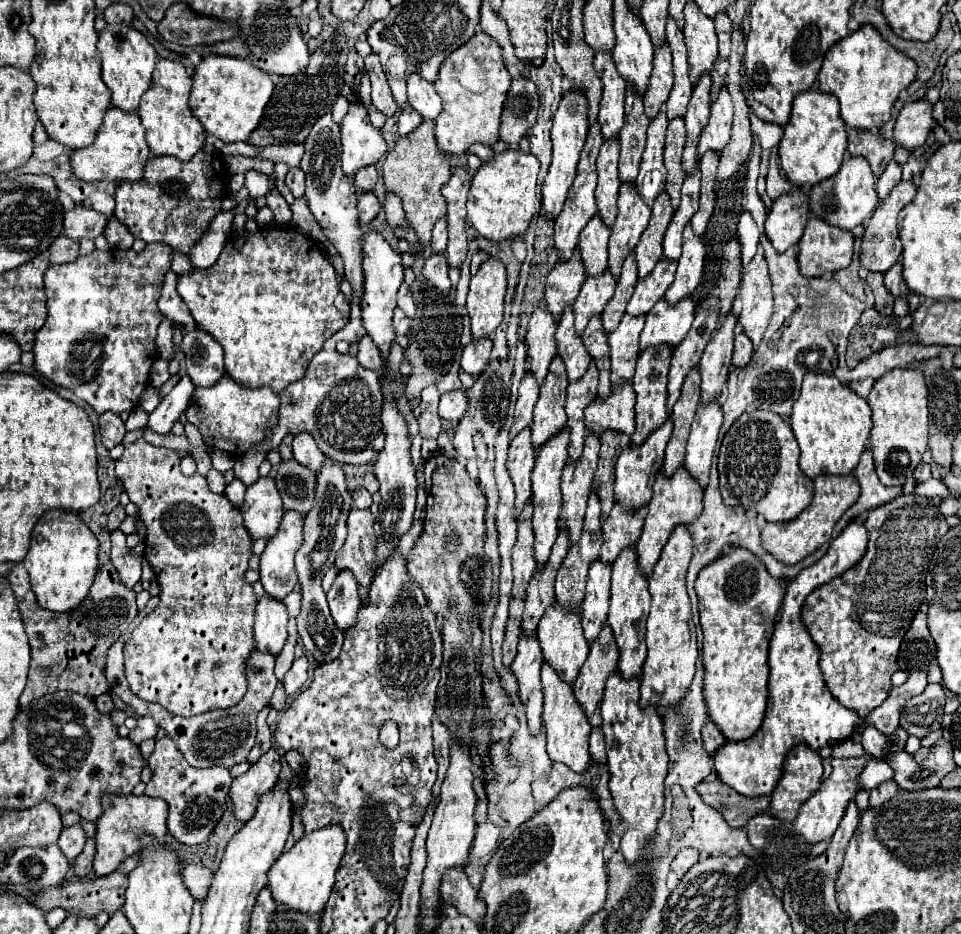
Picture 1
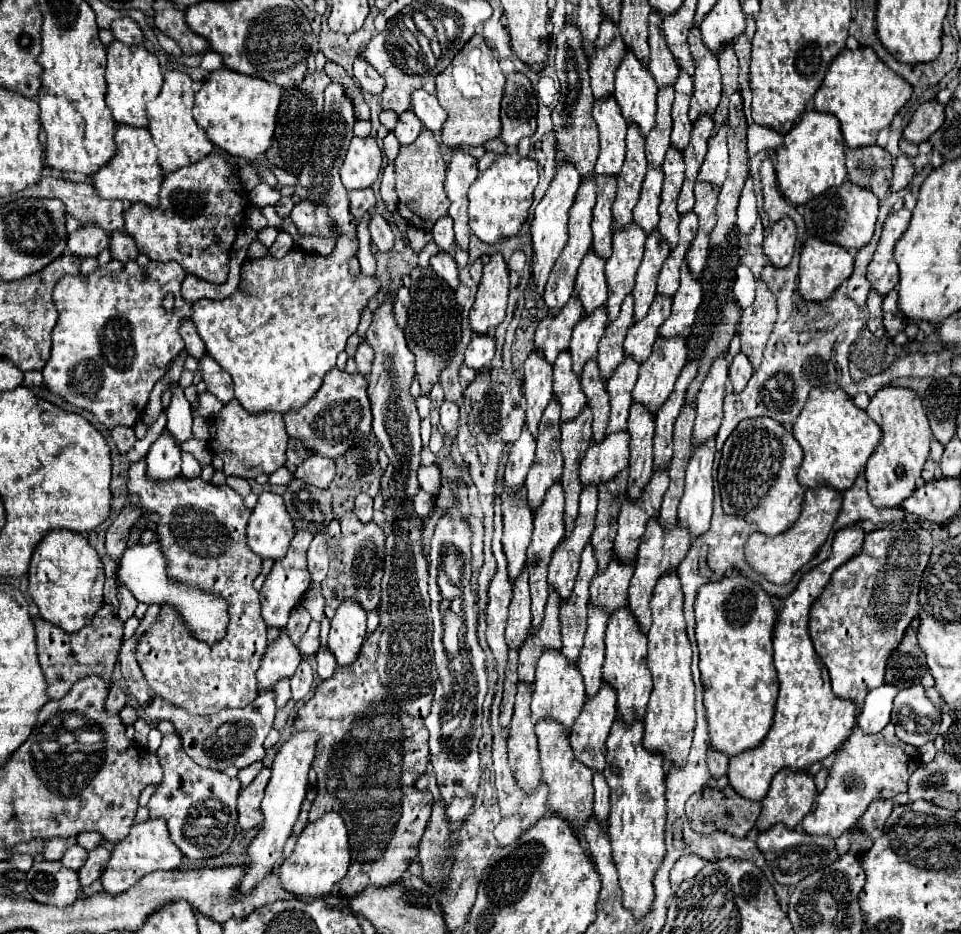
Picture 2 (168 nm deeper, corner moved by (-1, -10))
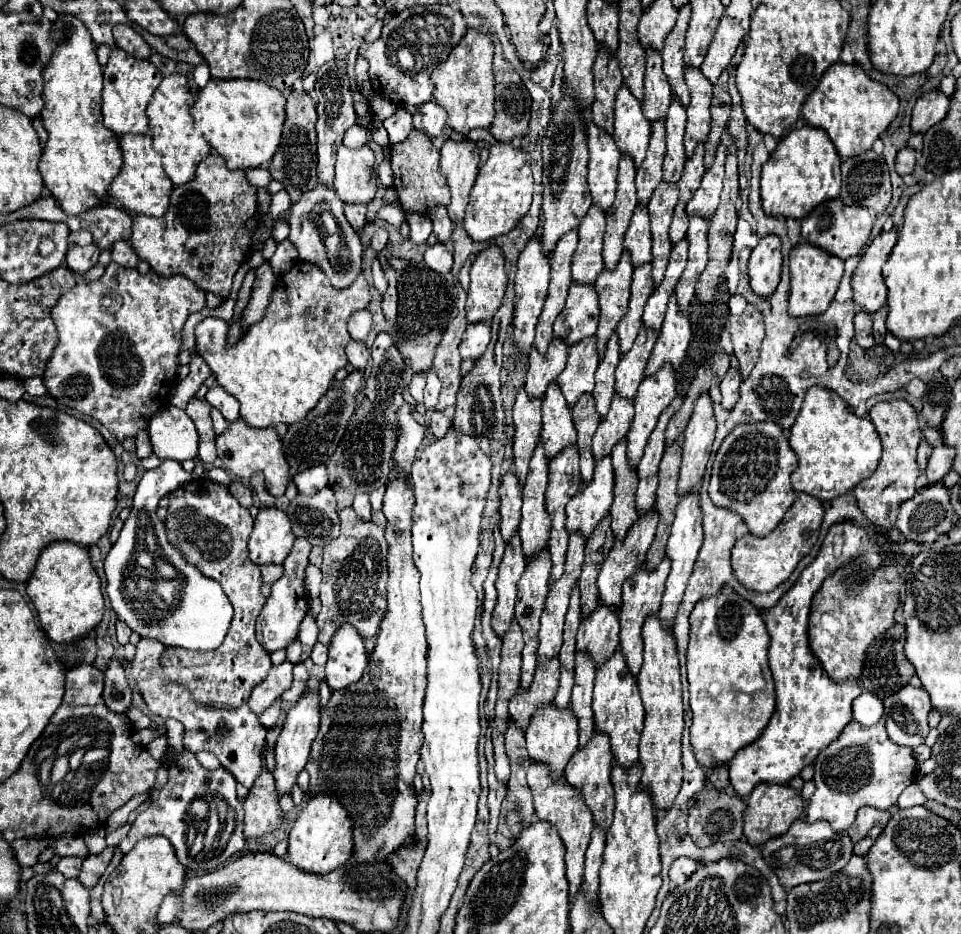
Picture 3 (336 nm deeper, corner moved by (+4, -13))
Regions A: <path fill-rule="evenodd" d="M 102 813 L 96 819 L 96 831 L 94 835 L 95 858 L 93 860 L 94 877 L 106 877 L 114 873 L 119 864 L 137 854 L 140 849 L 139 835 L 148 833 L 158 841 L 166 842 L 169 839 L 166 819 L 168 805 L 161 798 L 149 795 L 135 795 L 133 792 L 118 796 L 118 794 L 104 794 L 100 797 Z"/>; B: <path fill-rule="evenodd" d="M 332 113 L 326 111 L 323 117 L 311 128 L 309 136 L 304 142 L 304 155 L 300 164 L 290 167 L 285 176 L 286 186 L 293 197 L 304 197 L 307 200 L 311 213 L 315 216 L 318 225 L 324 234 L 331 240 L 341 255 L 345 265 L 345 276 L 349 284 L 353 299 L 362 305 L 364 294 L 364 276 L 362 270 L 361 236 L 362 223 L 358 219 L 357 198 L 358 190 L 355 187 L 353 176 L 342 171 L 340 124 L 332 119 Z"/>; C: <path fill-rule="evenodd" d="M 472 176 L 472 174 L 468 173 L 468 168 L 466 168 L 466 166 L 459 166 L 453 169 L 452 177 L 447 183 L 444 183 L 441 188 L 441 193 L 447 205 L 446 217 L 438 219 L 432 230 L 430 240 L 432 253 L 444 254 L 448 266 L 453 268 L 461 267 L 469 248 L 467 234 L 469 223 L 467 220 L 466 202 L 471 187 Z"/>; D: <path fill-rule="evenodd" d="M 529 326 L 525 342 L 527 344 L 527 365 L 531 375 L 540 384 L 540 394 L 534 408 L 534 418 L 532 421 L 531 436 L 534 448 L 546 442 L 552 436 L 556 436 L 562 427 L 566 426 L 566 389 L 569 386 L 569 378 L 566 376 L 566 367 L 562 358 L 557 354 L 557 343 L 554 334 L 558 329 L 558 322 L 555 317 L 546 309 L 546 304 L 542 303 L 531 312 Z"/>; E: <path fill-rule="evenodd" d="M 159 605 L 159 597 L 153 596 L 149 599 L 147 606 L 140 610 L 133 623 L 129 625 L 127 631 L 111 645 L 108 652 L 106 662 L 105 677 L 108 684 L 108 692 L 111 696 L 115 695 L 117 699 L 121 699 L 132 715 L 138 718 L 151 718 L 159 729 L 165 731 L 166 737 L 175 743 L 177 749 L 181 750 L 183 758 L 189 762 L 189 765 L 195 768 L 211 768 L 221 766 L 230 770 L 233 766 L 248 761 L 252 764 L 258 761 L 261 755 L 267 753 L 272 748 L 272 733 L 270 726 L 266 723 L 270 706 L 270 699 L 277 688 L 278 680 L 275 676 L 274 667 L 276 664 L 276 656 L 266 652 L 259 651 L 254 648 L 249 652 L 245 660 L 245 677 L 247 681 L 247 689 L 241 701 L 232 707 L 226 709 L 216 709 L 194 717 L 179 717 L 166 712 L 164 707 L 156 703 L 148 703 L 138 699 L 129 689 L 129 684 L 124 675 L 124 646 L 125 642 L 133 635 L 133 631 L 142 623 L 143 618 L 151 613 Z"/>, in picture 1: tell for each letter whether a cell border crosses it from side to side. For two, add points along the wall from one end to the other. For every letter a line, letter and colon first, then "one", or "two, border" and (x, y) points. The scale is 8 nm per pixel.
A: one
B: two, border (298, 165), (305, 180), (304, 196)
C: two, border (446, 217), (447, 242), (444, 254)
D: two, border (557, 355), (548, 364), (548, 370), (543, 382), (540, 384)
E: two, border (269, 704), (267, 703), (257, 714), (255, 720), (255, 739), (246, 759)

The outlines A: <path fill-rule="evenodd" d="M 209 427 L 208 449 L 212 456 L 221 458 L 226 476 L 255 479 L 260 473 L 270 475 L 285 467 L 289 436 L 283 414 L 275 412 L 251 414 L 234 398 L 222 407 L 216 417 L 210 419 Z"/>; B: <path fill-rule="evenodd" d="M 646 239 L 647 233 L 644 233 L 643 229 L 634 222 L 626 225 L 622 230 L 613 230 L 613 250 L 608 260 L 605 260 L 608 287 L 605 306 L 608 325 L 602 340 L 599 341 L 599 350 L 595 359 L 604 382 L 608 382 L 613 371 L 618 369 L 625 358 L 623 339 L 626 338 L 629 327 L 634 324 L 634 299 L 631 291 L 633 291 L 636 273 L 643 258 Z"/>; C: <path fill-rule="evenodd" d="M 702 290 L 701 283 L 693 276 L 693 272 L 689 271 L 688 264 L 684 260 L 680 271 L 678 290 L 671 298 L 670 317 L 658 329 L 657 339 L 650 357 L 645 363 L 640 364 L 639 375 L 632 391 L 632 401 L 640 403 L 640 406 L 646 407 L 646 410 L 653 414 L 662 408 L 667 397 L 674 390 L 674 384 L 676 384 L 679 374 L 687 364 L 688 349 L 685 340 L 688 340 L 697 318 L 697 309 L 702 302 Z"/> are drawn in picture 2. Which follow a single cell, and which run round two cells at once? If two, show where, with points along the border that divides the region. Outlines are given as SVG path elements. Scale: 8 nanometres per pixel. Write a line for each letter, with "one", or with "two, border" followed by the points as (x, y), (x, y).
A: one
B: two, border (630, 294), (622, 301), (617, 316), (608, 325)
C: two, border (657, 337), (681, 337), (684, 340)

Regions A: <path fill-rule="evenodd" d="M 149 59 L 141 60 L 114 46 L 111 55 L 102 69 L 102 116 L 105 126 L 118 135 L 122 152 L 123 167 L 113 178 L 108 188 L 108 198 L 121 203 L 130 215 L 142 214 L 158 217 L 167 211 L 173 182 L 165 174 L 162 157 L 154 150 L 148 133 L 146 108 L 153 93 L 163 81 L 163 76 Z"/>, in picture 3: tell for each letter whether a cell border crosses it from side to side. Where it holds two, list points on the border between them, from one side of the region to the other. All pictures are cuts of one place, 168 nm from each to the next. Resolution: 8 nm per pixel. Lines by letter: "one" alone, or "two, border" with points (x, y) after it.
A: two, border (147, 133), (127, 132), (118, 136)

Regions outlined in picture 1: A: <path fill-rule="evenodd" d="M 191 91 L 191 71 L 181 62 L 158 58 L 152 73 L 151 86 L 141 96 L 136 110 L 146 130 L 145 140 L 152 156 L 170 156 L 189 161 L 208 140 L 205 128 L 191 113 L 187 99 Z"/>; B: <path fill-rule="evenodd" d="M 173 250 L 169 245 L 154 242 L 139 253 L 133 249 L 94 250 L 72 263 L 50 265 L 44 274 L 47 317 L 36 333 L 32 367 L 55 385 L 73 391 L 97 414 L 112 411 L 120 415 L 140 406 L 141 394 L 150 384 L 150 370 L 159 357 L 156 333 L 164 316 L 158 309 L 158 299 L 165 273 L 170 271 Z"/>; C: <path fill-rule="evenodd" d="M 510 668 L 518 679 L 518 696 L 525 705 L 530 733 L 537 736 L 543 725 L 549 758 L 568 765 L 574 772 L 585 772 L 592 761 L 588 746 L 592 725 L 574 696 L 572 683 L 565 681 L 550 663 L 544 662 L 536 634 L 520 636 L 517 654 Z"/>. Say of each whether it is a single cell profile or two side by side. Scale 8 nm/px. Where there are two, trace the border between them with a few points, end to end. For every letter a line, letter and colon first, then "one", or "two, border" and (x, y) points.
A: one
B: one
C: two, border (544, 662), (540, 669), (541, 691), (543, 694), (541, 722), (543, 724)

